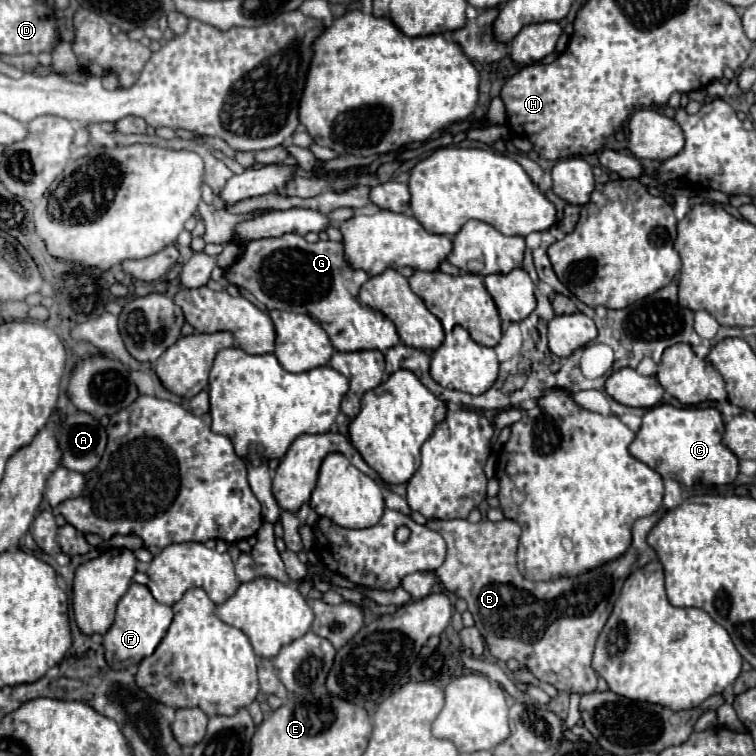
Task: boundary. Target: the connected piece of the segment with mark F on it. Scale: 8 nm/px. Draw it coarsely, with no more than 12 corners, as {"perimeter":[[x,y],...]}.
{"perimeter":[[131,583],[103,635],[105,661],[149,657],[173,621],[145,585]]}

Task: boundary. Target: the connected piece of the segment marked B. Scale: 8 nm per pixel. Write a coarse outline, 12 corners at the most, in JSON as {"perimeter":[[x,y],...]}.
{"perimeter":[[653,517],[623,557],[527,581],[521,527],[431,519],[435,571],[499,661],[597,689],[595,641],[625,579],[657,557]]}

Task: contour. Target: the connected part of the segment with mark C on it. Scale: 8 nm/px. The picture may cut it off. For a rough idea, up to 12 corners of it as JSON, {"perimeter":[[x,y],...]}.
{"perimeter":[[661,403],[629,453],[687,487],[727,485],[739,461],[716,408]]}

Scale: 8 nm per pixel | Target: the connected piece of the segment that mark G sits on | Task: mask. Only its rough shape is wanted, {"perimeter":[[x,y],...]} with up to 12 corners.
{"perimeter":[[249,241],[229,285],[319,321],[337,351],[399,343],[341,243]]}

